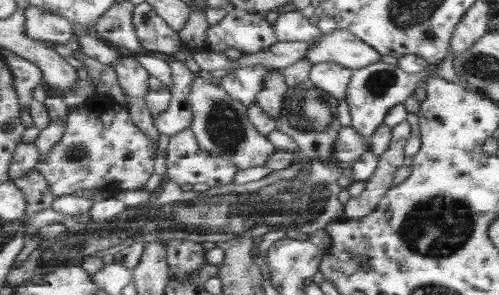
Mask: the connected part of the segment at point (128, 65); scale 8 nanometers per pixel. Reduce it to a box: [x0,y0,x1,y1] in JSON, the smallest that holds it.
[114,57,150,98]

